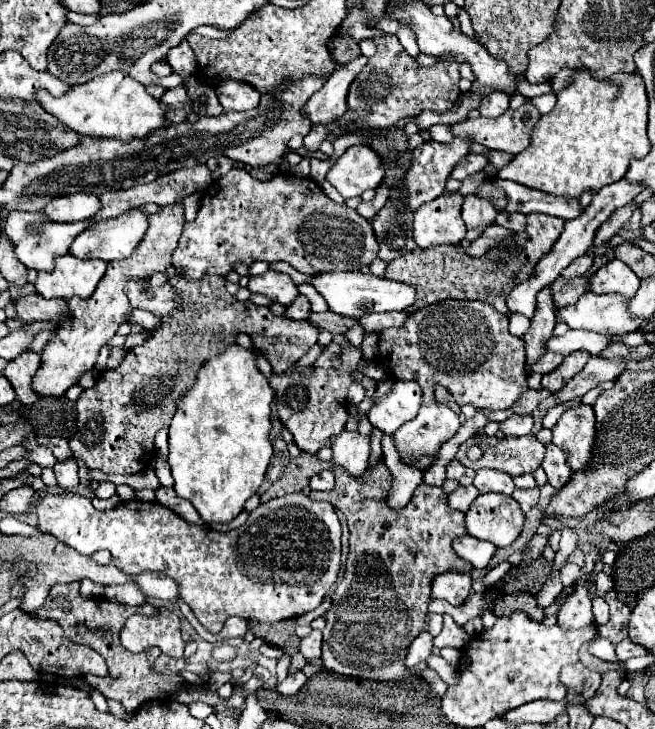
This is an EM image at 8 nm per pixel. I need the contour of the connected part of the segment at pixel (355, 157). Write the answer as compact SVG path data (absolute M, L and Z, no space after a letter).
M369 145L349 147L327 173L327 181L345 199L359 197L367 189L377 189L383 177L381 157L377 157Z

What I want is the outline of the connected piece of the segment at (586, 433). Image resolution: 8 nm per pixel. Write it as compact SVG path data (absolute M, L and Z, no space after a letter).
M579 403L563 411L559 421L553 427L553 445L557 445L567 455L571 471L581 471L587 467L587 461L593 453L595 439L595 415L593 407Z

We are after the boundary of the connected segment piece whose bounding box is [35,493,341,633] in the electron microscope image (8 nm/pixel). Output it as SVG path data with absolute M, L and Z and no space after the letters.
M45 493L35 505L39 517L39 529L65 541L69 547L83 555L93 555L99 549L107 549L113 561L125 573L135 575L141 571L159 571L169 575L179 585L179 595L189 605L199 623L211 633L219 633L227 617L243 617L253 621L283 621L295 619L321 605L323 597L337 581L341 559L341 525L331 503L311 501L303 493L291 493L271 499L249 513L249 519L227 533L205 531L193 523L187 523L171 509L159 503L123 501L111 511L97 511L89 499L67 493Z

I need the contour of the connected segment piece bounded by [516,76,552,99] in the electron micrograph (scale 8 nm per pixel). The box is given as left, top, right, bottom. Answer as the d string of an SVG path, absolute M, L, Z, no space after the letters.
M520 76L516 91L531 99L552 92L552 87L549 83L530 84L524 76Z

